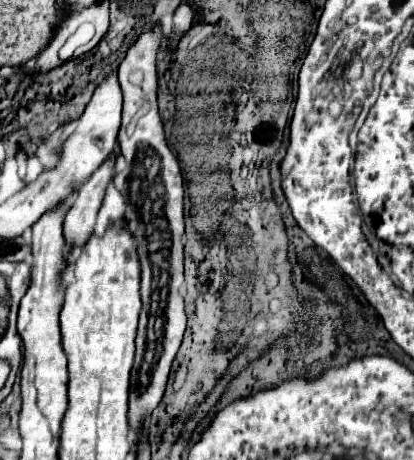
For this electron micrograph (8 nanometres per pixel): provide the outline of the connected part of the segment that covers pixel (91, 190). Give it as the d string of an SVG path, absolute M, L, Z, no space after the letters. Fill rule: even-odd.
M112 153L92 173L92 177L82 185L82 189L78 189L78 197L66 213L64 233L68 233L66 239L72 245L72 251L80 249L80 245L84 245L94 231L94 223L102 207L106 189L114 177L114 165L116 165L116 155Z

